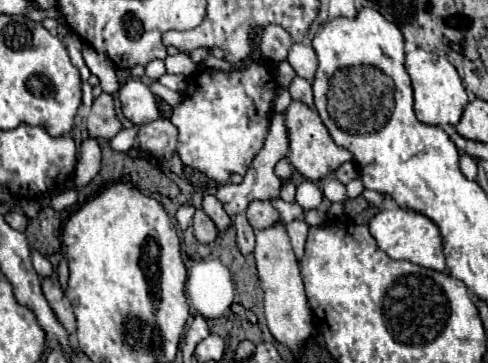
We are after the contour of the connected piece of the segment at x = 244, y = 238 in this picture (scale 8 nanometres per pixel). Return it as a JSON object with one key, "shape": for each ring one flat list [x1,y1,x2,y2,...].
{"shape":[[240,212,234,216,234,226,236,226,236,244,242,254,252,254,254,252,254,230,248,224,248,218]]}

